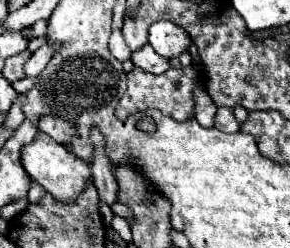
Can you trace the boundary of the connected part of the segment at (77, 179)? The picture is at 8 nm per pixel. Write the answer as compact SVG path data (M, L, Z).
M39 132L31 144L21 148L21 164L31 180L39 182L47 192L51 192L57 200L75 200L85 184L91 180L91 168L83 160L71 156L59 142L53 142L47 134Z

